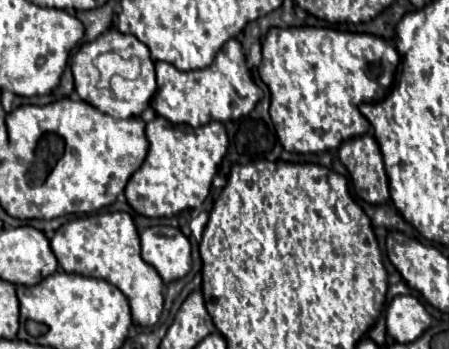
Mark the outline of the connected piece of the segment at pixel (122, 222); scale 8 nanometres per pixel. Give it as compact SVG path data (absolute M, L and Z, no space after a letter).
M92 213L78 217L66 225L62 225L50 247L66 273L88 275L96 279L104 279L118 287L132 309L134 323L142 327L152 327L162 313L164 306L164 281L160 279L158 271L140 257L140 237L138 229L128 213Z

